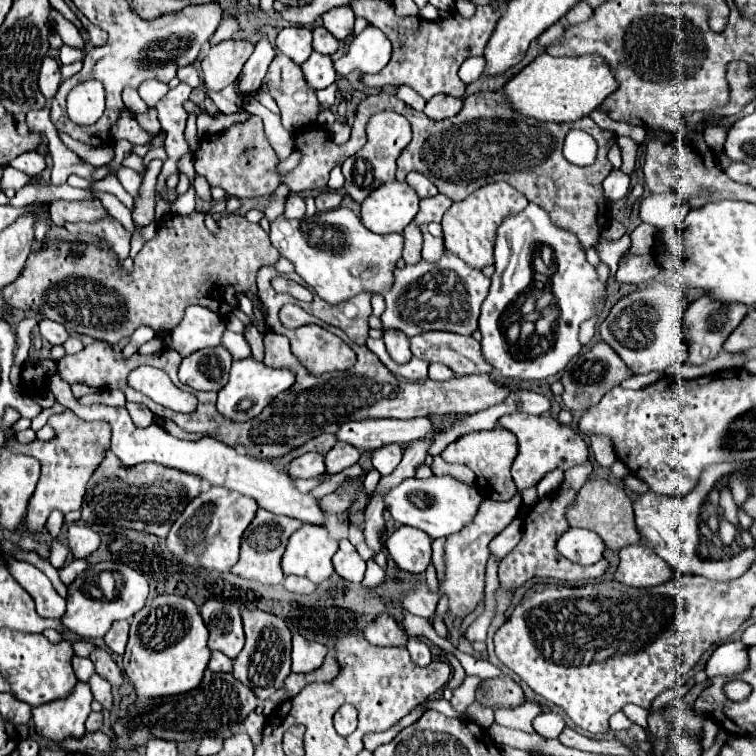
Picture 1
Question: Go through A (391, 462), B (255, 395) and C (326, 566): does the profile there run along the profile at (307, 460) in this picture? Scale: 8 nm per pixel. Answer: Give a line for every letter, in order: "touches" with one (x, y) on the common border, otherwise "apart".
A: apart
B: apart
C: apart

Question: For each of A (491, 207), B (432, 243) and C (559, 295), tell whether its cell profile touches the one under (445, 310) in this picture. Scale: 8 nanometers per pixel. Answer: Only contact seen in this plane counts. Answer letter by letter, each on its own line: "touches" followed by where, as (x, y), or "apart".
A: touches (463, 260)
B: touches (434, 261)
C: touches (482, 303)

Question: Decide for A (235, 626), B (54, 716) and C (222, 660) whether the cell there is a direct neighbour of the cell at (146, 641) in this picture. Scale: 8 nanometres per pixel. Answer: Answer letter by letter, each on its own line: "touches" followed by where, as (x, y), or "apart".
A: touches (206, 628)
B: apart
C: touches (209, 659)

